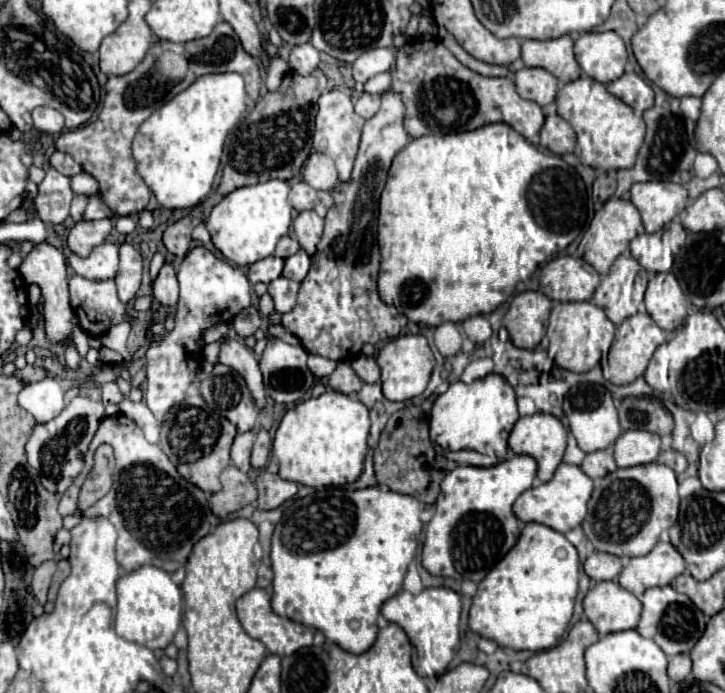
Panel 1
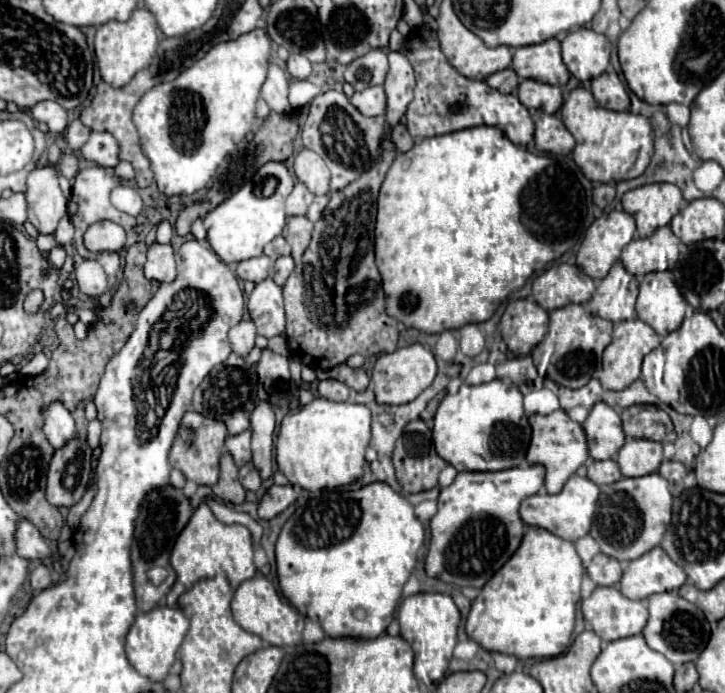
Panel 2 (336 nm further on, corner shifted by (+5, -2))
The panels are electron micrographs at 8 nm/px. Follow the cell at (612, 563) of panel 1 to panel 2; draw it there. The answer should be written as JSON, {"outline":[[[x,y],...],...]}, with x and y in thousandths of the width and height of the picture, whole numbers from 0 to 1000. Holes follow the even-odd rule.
{"outline":[[[826,798],[810,815],[810,830],[823,844],[848,844],[857,835],[857,812],[851,807],[843,807],[843,804]]]}

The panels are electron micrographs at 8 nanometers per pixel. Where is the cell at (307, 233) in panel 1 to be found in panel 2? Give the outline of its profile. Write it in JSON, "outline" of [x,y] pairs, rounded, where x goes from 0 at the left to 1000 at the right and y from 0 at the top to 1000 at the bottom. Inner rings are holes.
{"outline":[[[399,313],[396,316],[396,330],[393,330],[393,345],[404,359],[404,374],[412,380],[418,371],[418,362],[423,359],[426,348],[432,339],[432,322],[423,313]]]}

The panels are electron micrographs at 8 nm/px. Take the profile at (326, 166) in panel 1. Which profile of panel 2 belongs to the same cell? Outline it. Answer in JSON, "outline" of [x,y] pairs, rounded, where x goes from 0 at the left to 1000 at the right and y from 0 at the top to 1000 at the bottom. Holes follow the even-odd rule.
{"outline":[[[418,215],[407,227],[407,253],[432,281],[454,278],[454,244],[448,232],[429,215]]]}

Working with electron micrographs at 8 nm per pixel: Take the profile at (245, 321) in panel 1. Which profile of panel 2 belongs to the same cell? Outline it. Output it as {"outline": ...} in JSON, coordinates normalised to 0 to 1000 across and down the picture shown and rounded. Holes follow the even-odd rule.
{"outline":[[[346,460],[330,463],[316,478],[316,492],[319,492],[321,506],[332,515],[341,515],[341,509],[352,501],[352,483],[354,483],[352,481],[352,466]]]}

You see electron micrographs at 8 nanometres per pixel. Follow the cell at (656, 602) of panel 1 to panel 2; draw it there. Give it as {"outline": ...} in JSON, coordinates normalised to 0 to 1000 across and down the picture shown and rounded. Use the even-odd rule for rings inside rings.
{"outline":[[[917,853],[917,856],[903,856],[892,864],[895,870],[895,896],[887,908],[887,919],[892,931],[901,939],[914,942],[926,957],[939,960],[948,954],[961,954],[967,939],[972,937],[978,925],[978,899],[970,887],[970,882],[942,864],[934,853]]]}

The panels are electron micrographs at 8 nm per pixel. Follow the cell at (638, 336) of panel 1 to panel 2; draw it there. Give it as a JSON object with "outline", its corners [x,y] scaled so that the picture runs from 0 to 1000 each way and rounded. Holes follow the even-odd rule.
{"outline":[[[868,460],[848,469],[846,492],[832,506],[832,541],[829,553],[832,558],[843,564],[859,564],[859,558],[868,558],[876,547],[884,544],[884,521],[892,509],[898,509],[903,501],[909,501],[912,486],[884,460]]]}

